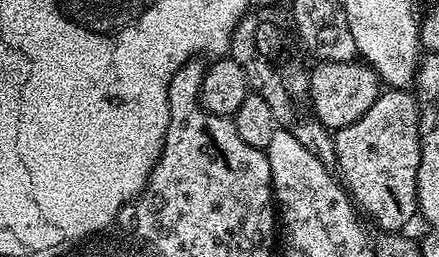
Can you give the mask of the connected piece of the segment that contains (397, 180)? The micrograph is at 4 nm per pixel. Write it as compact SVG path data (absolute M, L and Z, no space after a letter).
M384 90L374 102L374 106L370 106L370 110L366 110L366 114L362 114L362 118L358 118L358 122L350 122L350 126L345 128L335 129L334 139L336 142L336 162L335 167L340 168L338 171L339 179L342 181L349 197L354 201L355 207L359 209L365 217L369 216L374 223L381 229L384 234L400 234L405 231L404 227L411 222L412 219L417 219L418 205L416 203L416 187L418 186L418 162L420 161L420 103L415 98L415 95L408 90Z

